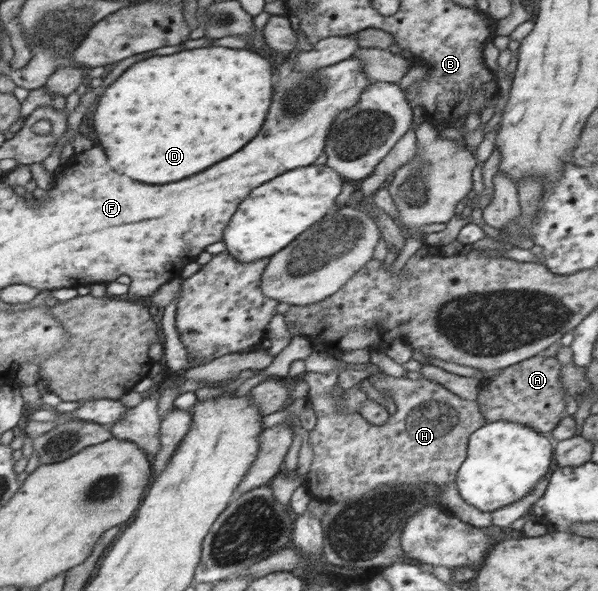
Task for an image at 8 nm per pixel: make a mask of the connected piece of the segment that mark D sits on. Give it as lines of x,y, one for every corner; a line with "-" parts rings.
212,46
212,48
196,48
196,50
186,50
186,52
178,52
172,56
154,56
148,58
140,64
134,64
120,80
116,80
100,98
96,114
94,114
94,128
96,134
100,138
100,144
104,146
104,150
108,150
108,158
112,158
112,166
116,166
116,170
120,170
130,178
136,178
138,182
148,182
148,184
170,184
170,182
178,182
184,180
188,176
194,176
198,172
208,170
210,166
226,160
228,156
240,152
252,138
258,136
260,128
264,126
264,118
268,116
270,104
272,104
272,96
274,96
274,82
272,82
274,70
272,64
250,50
232,50
232,48
222,48
222,46

